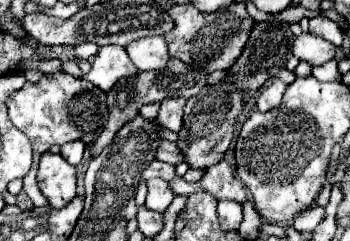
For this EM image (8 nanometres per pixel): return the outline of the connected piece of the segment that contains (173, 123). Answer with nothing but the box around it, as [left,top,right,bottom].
[158,100,186,132]

